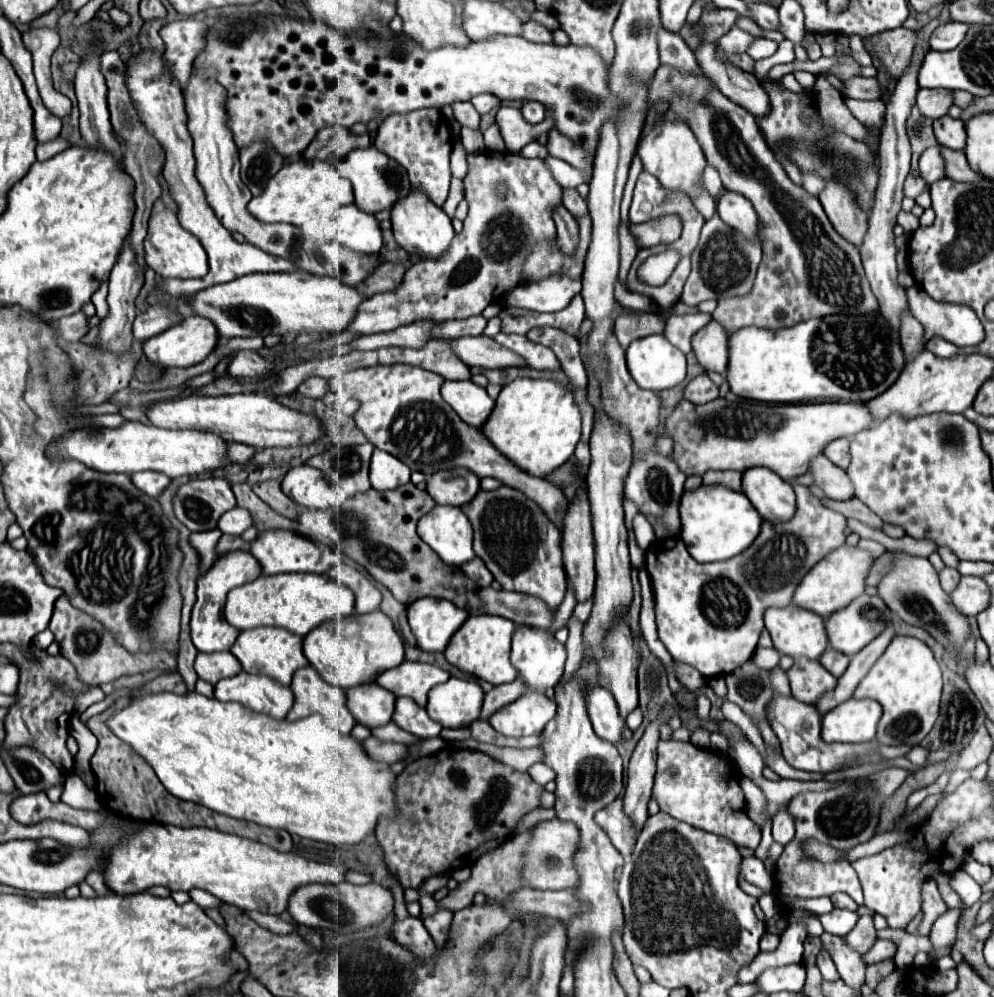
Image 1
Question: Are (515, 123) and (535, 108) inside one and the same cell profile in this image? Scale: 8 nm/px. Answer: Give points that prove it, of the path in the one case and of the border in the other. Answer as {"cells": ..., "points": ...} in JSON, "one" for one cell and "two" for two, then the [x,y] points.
{"cells":"two","points":[[519,106],[521,112],[523,113],[523,116],[525,117],[525,120],[533,125],[539,124],[544,121],[546,116],[546,107]]}

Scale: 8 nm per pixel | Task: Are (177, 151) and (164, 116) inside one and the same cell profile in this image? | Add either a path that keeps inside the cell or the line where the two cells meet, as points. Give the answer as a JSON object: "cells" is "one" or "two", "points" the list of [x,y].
{"cells":"one","points":[[171,134]]}

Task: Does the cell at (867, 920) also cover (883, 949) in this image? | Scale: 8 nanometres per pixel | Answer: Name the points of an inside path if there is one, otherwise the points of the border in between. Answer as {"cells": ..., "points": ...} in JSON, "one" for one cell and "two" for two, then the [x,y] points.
{"cells":"two","points":[[862,955],[867,954],[867,952],[869,952],[869,950],[873,948],[875,942],[878,939]]}

